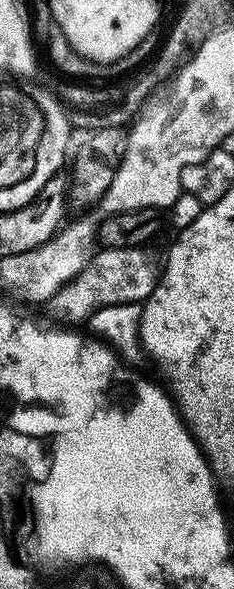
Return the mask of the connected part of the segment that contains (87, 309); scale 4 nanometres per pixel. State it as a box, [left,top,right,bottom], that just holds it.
[47,248,159,324]

